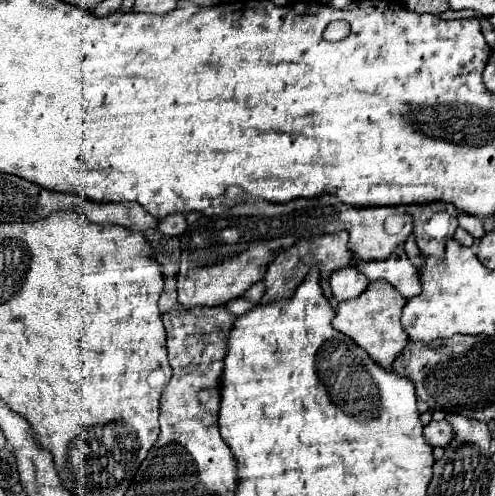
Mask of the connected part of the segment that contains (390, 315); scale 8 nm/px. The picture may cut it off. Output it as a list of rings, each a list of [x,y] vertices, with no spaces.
[[[371,281],[365,293],[361,293],[357,299],[337,305],[331,325],[343,335],[351,337],[359,347],[363,347],[381,367],[391,369],[391,363],[395,361],[397,353],[401,353],[403,347],[409,343],[409,337],[405,335],[405,329],[401,327],[401,311],[405,303],[407,301],[399,295],[397,289],[389,287],[389,283]]]

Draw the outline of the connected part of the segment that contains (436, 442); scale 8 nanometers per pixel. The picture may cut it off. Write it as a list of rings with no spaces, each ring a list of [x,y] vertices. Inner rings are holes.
[[[431,421],[423,435],[433,447],[447,447],[453,441],[453,427],[447,421]]]

